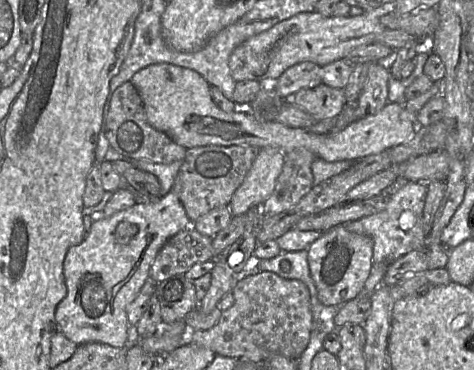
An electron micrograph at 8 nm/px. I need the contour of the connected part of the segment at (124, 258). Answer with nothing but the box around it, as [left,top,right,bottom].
[55,190,192,348]

